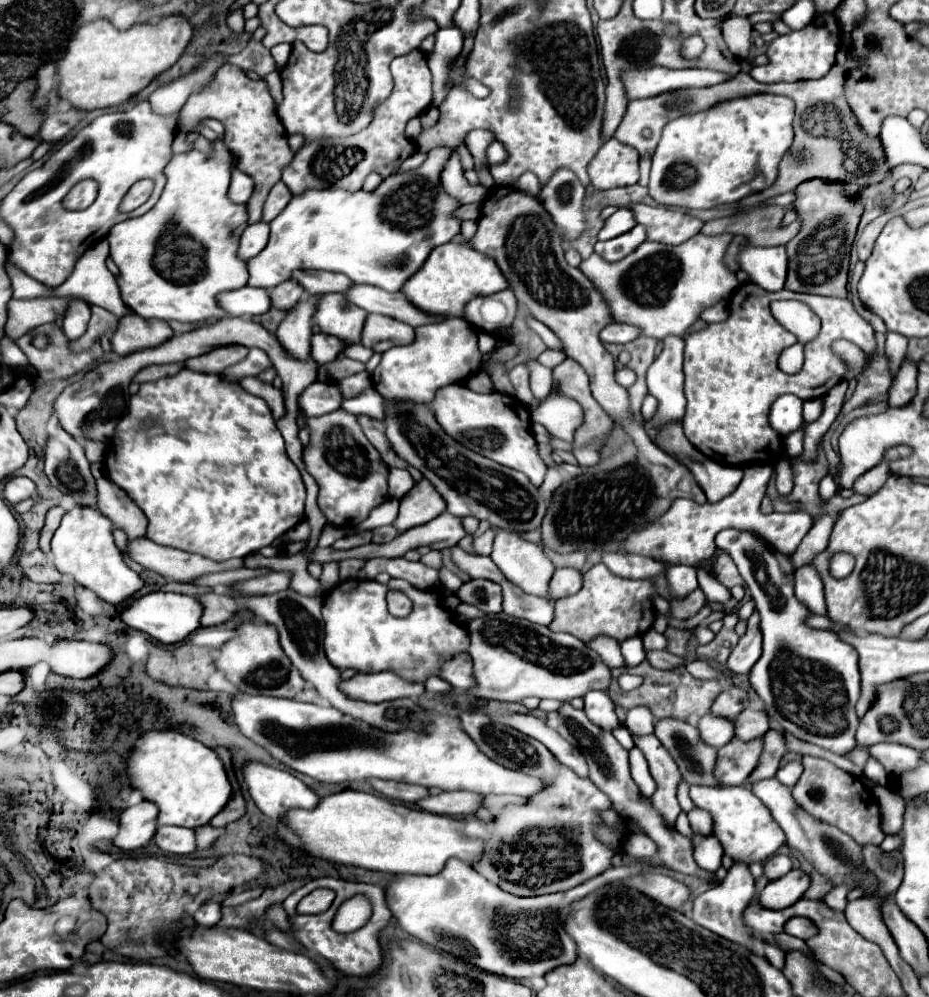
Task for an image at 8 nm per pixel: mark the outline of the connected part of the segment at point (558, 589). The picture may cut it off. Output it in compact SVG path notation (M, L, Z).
M565 567L565 569L557 569L553 579L551 579L551 599L561 599L561 597L569 597L573 593L577 593L581 589L581 571Z

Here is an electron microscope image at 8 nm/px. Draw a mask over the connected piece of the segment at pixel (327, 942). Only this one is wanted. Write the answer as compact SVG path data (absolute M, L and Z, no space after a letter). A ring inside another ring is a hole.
M319 877L319 879L311 879L309 883L305 883L301 889L297 889L295 893L291 893L285 901L283 901L283 909L287 911L287 915L291 917L291 923L293 923L293 937L305 945L305 947L311 947L311 949L317 949L325 959L329 959L333 963L333 967L337 971L341 971L343 975L349 975L349 977L369 977L373 973L379 971L381 963L383 963L383 951L381 951L381 943L379 943L379 933L387 927L389 919L391 919L391 911L387 909L387 903L385 903L385 897L383 897L383 889L379 885L371 885L371 883L357 883L357 881L345 881L345 879L333 879L333 877ZM319 887L325 887L325 889L333 889L335 891L335 899L331 903L331 907L323 913L317 913L317 915L299 915L295 913L295 907L299 903L299 899L305 897L305 893L311 893L313 889L319 889ZM355 893L365 893L369 899L371 899L371 905L373 905L373 915L369 919L369 923L365 927L361 927L359 931L355 933L347 933L347 935L341 935L341 933L335 933L331 929L331 919L335 915L335 909L345 901L349 899L351 895Z

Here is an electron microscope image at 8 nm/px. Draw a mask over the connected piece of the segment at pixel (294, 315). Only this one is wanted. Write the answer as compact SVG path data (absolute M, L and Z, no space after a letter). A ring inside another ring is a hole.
M307 297L299 301L287 317L281 321L277 329L277 339L281 345L297 359L307 359L311 355L311 335L313 335L313 323L311 315L315 313L315 299L319 297Z

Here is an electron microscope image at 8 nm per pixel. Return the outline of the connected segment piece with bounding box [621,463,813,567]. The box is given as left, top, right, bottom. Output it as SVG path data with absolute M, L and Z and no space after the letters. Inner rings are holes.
M749 463L745 469L743 481L737 487L735 493L731 493L729 497L725 497L719 503L705 503L699 505L691 499L677 499L673 501L671 509L659 517L653 525L645 527L643 531L629 535L627 541L623 541L623 551L627 553L635 553L635 555L645 555L657 561L665 561L671 565L691 565L697 567L701 561L711 559L711 555L715 553L715 535L721 529L735 528L741 531L753 531L757 535L761 535L773 549L783 551L787 555L791 555L797 545L801 543L801 539L805 537L805 533L809 531L809 527L813 525L813 519L807 513L771 513L771 515L763 515L761 513L761 499L763 493L767 489L769 477L773 473L773 467L769 465L761 465L761 463Z

